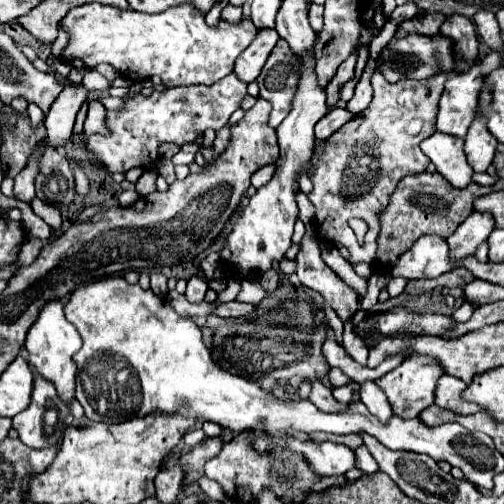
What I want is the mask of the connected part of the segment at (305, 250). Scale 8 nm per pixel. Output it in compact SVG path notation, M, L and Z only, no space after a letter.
M309 226L303 240L301 250L295 258L297 262L297 276L305 288L311 288L319 292L331 308L337 312L337 316L343 322L351 322L353 314L357 312L357 292L349 288L321 258L317 240L315 240L315 228Z

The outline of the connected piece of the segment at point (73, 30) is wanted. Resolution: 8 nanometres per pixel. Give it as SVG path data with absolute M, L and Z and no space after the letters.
M93 2L71 8L61 26L71 36L61 56L63 62L75 68L95 68L107 62L131 82L159 78L165 86L211 86L219 82L233 72L237 56L255 38L255 26L249 18L239 24L219 20L217 26L207 26L205 14L199 14L195 6L173 6L159 14L143 14Z

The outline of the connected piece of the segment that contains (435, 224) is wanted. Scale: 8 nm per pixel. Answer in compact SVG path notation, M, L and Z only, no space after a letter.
M421 172L415 176L403 178L391 196L391 204L387 206L387 210L381 216L377 268L381 272L389 272L391 266L395 264L397 256L401 256L405 250L409 250L419 236L425 236L425 234L437 234L441 238L451 236L457 230L457 226L471 214L473 200L492 191L499 190L491 190L491 186L487 188L477 186L475 182L471 182L469 186L465 186L461 190L451 188L451 184L437 172L435 174Z

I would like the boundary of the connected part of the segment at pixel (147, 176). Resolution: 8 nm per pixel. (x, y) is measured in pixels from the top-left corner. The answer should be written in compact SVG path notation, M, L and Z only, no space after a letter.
M147 170L141 178L139 178L139 182L137 182L137 194L139 196L147 196L147 194L151 194L151 192L155 192L157 188L155 188L155 172L151 172L151 170Z

